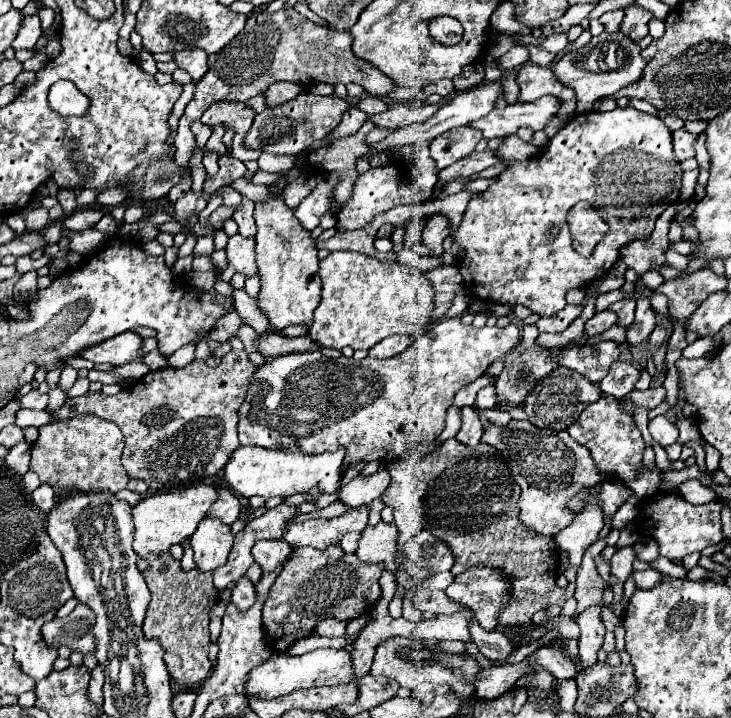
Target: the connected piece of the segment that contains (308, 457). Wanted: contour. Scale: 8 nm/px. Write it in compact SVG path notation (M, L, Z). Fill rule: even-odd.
M238 446L232 454L228 464L222 468L222 476L226 484L240 496L292 496L310 490L312 486L318 486L322 492L334 492L342 478L342 460L344 460L344 448L336 452L324 452L320 456L312 454L294 454L294 452L280 452L280 450L268 450L260 446Z

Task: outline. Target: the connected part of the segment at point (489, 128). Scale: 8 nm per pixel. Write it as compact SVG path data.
M542 96L534 102L514 102L506 108L494 108L488 116L474 122L474 128L482 130L484 138L510 136L518 128L528 126L532 130L542 130L550 118L560 110L562 100L556 96Z

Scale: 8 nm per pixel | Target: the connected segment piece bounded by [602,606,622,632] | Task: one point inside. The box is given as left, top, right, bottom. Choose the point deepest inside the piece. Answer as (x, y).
(611, 621)

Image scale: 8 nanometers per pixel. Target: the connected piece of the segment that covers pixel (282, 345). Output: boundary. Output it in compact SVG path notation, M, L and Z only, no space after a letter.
M266 332L266 334L258 336L256 346L258 346L260 354L266 358L274 358L280 354L292 354L292 352L320 350L320 344L316 340L312 340L308 334L298 336L298 338L286 338L286 336L274 334L274 332Z

